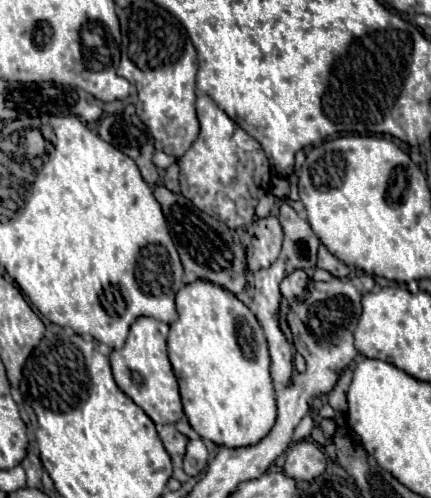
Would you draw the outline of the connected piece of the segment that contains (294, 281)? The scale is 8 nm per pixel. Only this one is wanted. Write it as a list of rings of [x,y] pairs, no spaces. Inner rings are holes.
[[[296,270],[282,280],[280,290],[282,290],[284,298],[292,300],[292,298],[300,298],[304,294],[304,290],[308,288],[308,284],[310,284],[310,276],[304,270]]]

